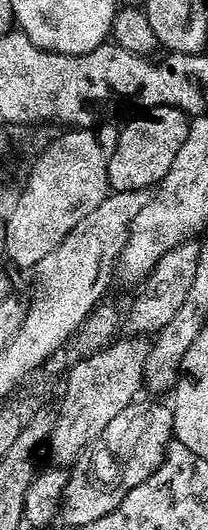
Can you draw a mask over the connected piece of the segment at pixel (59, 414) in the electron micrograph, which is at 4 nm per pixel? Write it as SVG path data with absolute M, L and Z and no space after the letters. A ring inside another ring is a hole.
M119 338L112 344L108 344L103 350L83 358L74 364L64 377L65 393L61 396L61 409L56 409L54 430L47 441L49 456L53 459L50 461L54 465L72 465L73 461L81 455L81 451L88 448L91 442L95 442L95 438L99 438L99 434L103 434L103 430L107 430L107 425L114 420L115 414L119 414L119 410L127 410L127 406L138 399L137 391L142 391L143 388L145 367L151 344L145 338L126 339Z

